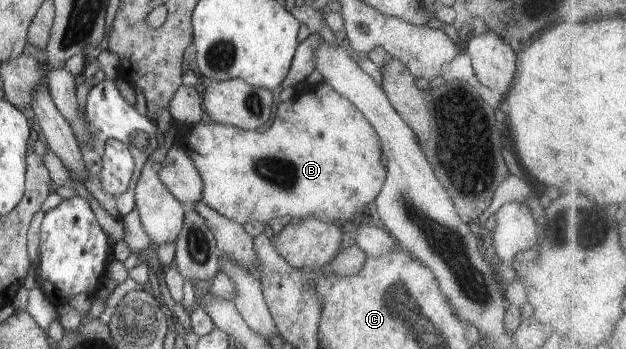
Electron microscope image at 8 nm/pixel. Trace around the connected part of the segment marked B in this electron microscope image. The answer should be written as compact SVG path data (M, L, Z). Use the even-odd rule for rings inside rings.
M323 80L310 86L302 94L292 95L284 102L279 102L275 111L274 119L267 131L258 133L256 131L243 131L230 125L219 125L210 122L210 124L196 124L184 126L174 123L176 126L176 140L174 145L182 148L188 155L188 158L195 164L198 174L202 181L202 194L200 202L215 210L218 214L226 217L228 220L237 222L245 227L253 227L255 224L266 223L270 218L289 218L296 216L299 219L306 219L307 216L324 220L325 222L334 222L340 227L347 229L348 226L360 219L364 219L366 205L373 202L378 196L385 179L385 166L380 163L381 144L376 131L370 126L370 123L362 116L362 113L341 94L338 94L330 85Z

